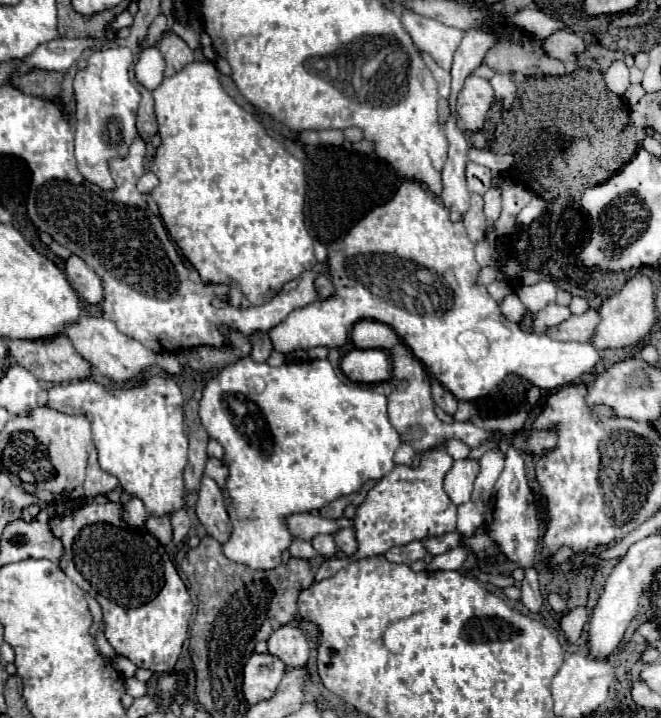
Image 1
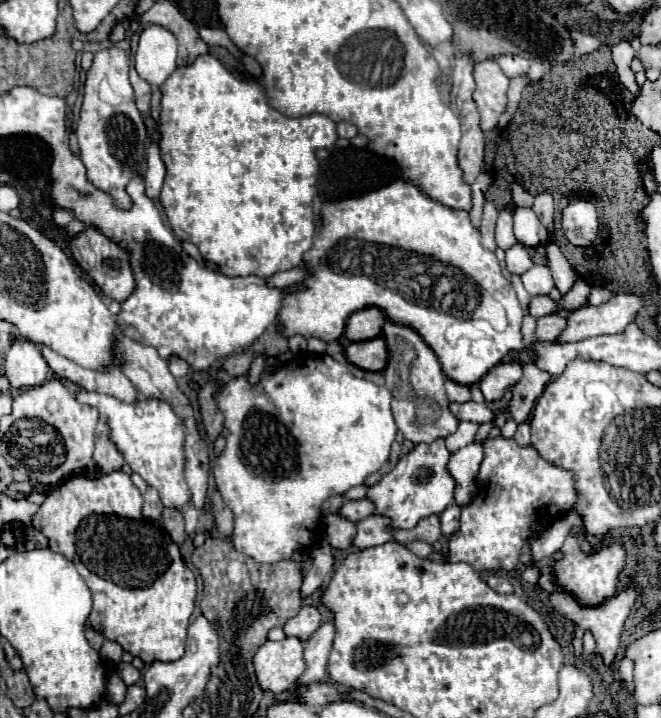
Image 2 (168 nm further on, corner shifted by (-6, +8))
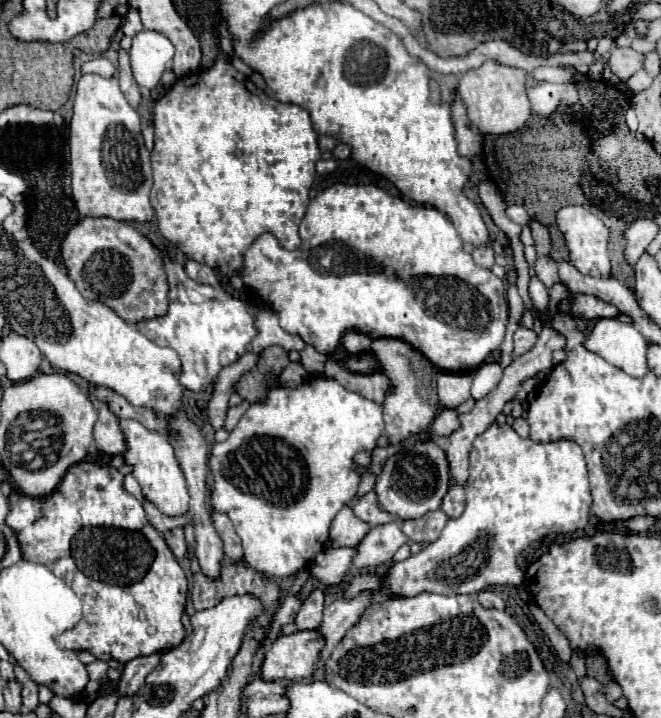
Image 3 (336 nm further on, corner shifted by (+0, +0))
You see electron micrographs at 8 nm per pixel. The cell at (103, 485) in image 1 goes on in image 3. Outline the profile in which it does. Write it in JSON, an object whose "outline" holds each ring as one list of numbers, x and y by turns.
{"outline":[[103,404,99,410,99,420,95,424,93,436,95,436,95,448,109,456,123,454,127,450,127,442,121,432,119,418,107,408,107,404]]}

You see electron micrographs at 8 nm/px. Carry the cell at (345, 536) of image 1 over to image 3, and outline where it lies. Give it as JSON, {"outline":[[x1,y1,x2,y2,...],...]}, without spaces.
{"outline":[[399,520,375,526,367,532,363,542,357,546,357,556,355,556,353,564,359,570,389,564,393,560,393,554,399,550,399,546,403,546,407,542,409,542,409,538,401,532]]}

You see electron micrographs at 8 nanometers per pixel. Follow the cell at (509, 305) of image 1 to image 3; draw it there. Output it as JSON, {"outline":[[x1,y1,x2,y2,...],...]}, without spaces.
{"outline":[[577,294,573,300,565,300,561,304,561,310,571,312,575,316,585,316,587,320,597,320,597,318,617,318,621,312,603,300,597,300,595,296,585,296]]}

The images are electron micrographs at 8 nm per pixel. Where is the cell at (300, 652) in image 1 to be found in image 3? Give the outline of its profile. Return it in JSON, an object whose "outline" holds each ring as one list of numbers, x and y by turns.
{"outline":[[313,590,301,604,301,610,295,618,297,630,313,630,319,628,321,618,323,618,323,602,325,602,325,594,323,590]]}

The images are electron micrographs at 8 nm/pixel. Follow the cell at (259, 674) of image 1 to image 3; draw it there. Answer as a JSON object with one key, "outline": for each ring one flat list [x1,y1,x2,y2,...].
{"outline":[[319,630,293,632,279,636,263,660,263,678,265,680,311,680,315,666,319,662,319,652,323,650,325,640]]}

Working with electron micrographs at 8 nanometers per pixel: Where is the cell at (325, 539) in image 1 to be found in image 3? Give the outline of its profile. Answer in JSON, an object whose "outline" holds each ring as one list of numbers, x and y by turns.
{"outline":[[345,506,341,508,341,512,335,516,331,524,331,534,329,534,331,546,335,548,357,546,365,538,365,532,369,532,369,528,371,528,369,524,365,524,353,514,351,506]]}

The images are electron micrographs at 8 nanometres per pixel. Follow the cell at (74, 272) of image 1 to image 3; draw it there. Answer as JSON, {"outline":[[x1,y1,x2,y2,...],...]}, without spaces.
{"outline":[[93,216,81,218,61,242,61,260,81,296,113,308,129,324,165,316,169,308,169,284,163,256,127,222]]}

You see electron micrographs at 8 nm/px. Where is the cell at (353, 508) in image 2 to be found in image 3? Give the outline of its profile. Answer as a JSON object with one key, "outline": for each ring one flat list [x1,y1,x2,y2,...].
{"outline":[[371,490,371,492,367,492,363,498,359,498,359,500,353,504,353,512,355,512,357,518,369,522,371,526,379,526,379,524,387,524,387,522,397,520,393,514,389,514,389,512,385,512,385,510,379,508,375,490]]}

